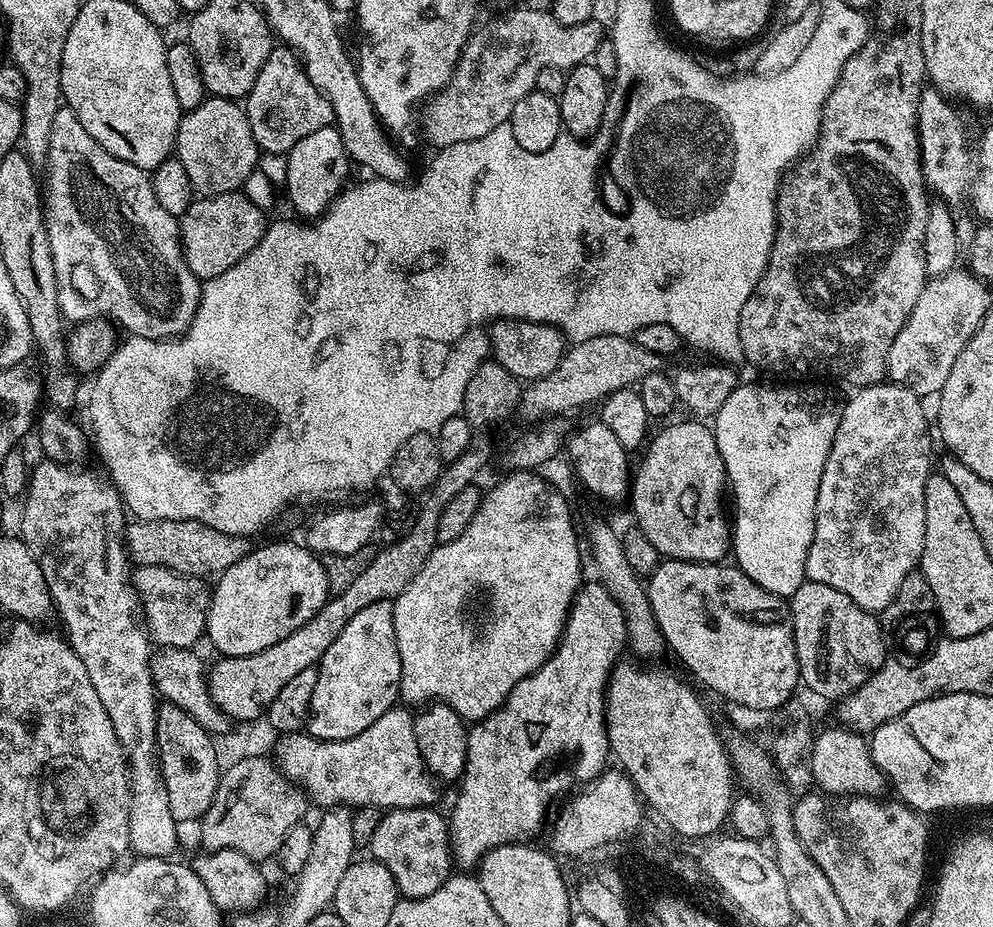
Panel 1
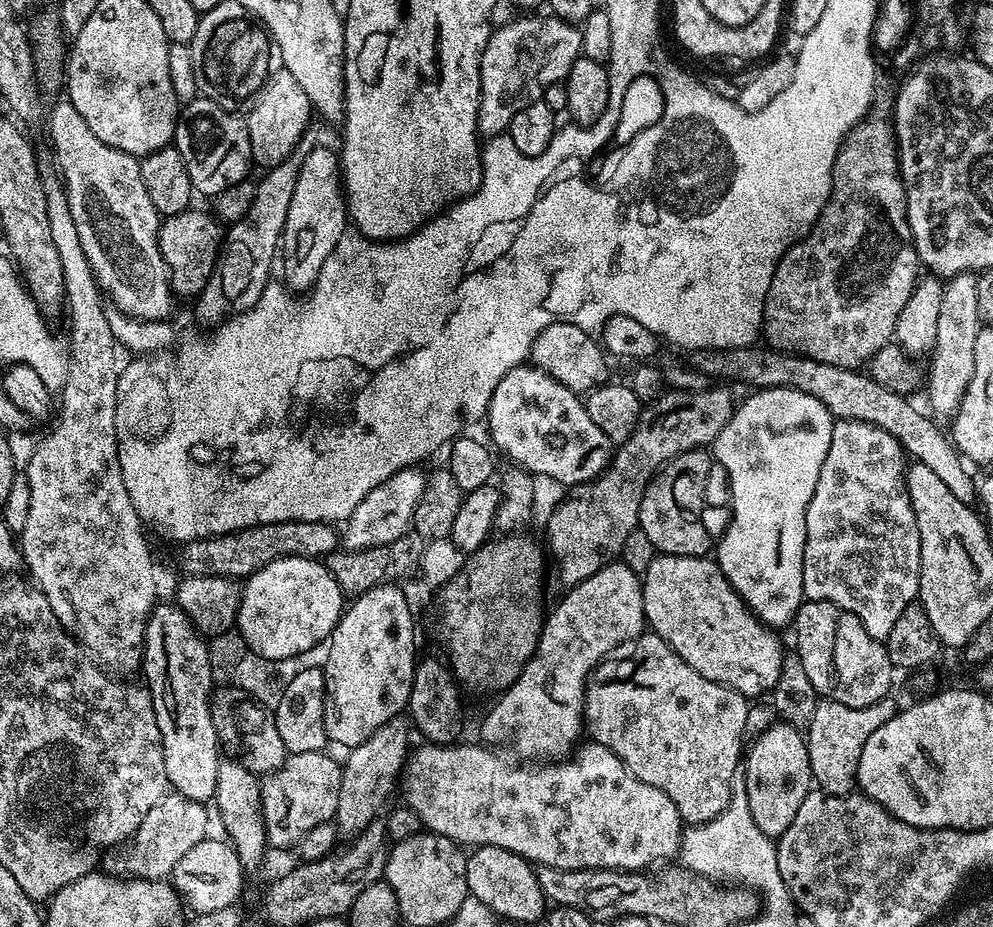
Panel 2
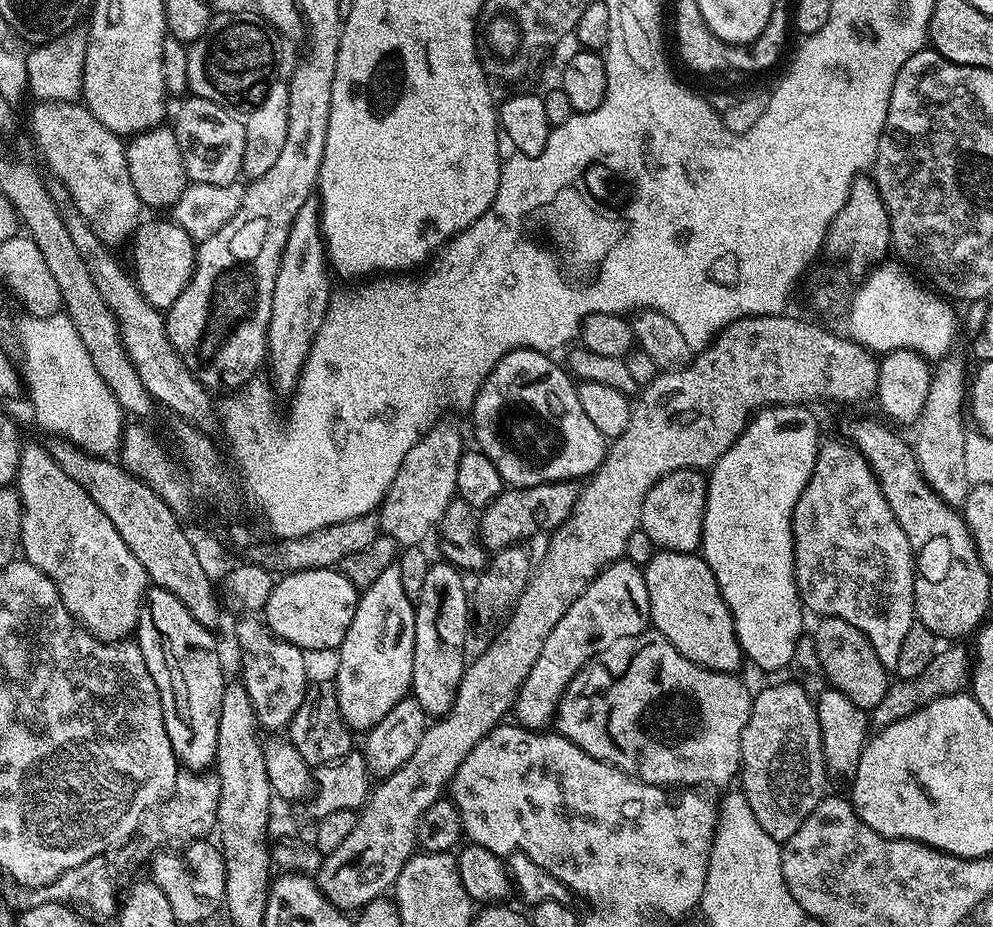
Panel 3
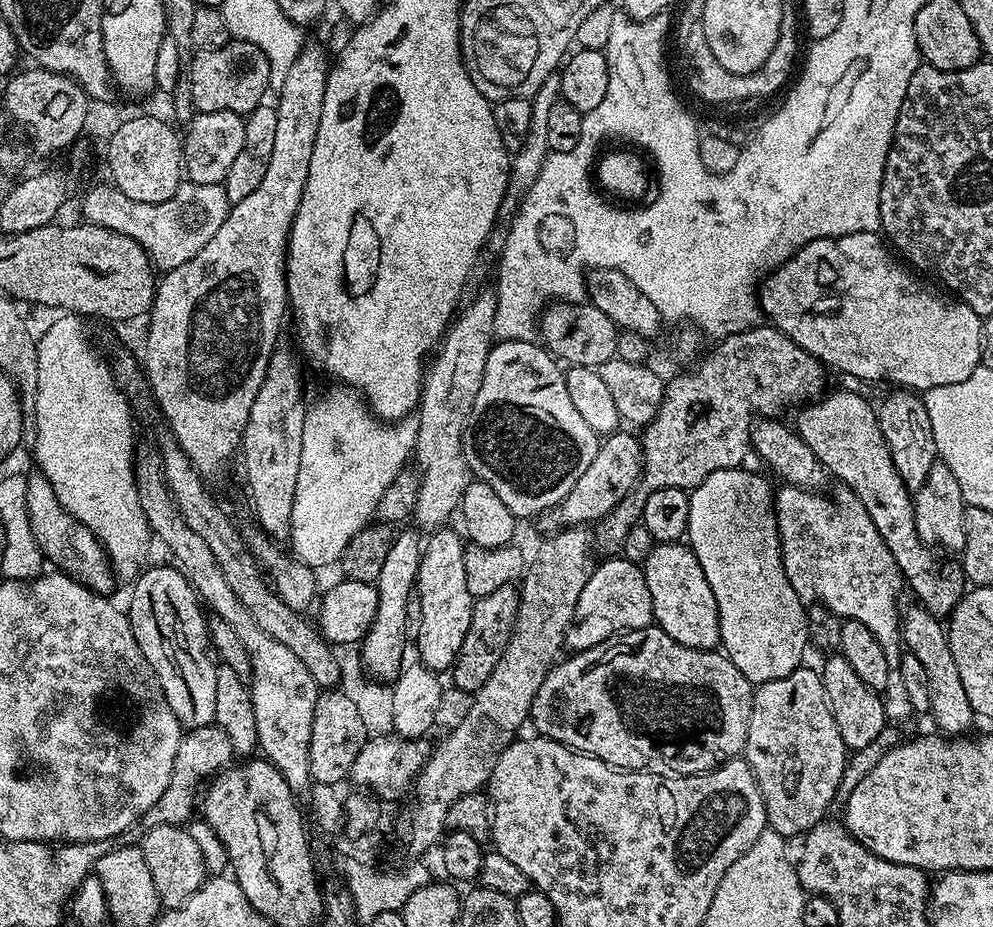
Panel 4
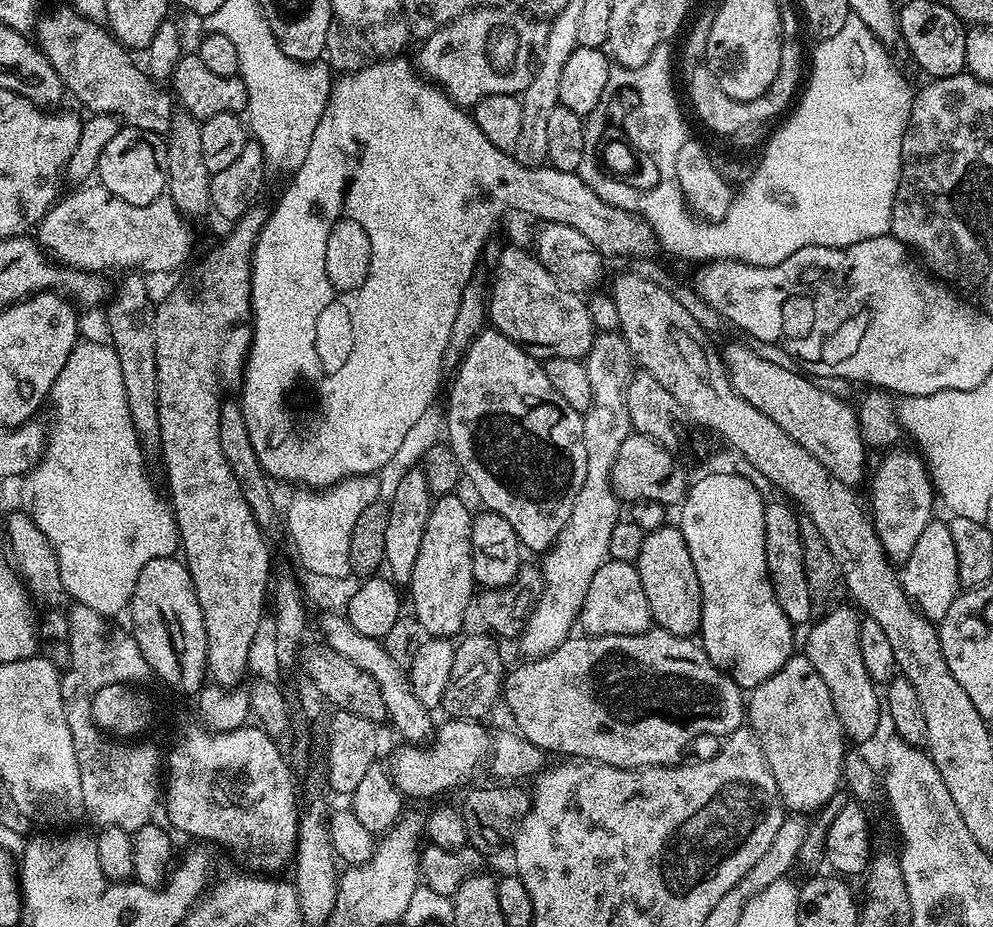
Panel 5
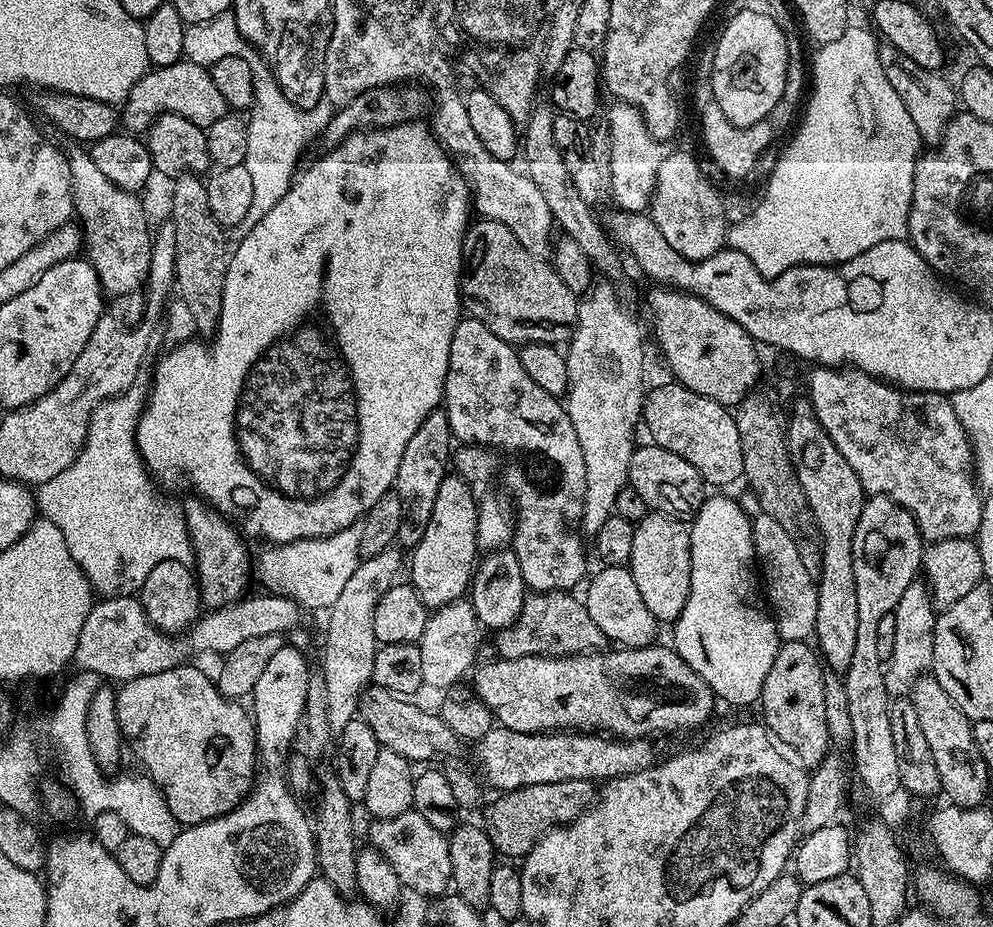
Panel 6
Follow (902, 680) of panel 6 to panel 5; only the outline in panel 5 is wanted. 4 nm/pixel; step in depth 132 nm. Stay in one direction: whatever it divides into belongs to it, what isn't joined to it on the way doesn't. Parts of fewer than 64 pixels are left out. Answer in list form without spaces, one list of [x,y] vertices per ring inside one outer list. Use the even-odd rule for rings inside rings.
[[[933,518],[926,530],[922,530],[914,550],[910,550],[910,558],[903,561],[900,585],[920,613],[933,622],[946,618],[946,610],[954,606],[954,598],[962,585],[958,578],[958,554],[954,550],[954,538],[950,538],[950,530],[943,519]]]

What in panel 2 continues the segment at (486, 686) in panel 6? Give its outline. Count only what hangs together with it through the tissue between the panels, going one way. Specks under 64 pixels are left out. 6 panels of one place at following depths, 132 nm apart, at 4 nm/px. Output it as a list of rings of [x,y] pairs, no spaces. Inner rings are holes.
[[[642,634],[635,640],[632,650],[633,652],[629,656],[624,656],[621,660],[616,660],[617,658],[605,659],[588,677],[588,683],[584,686],[584,722],[587,735],[589,732],[592,735],[589,737],[595,743],[606,746],[611,750],[639,780],[662,790],[662,794],[666,794],[666,798],[670,798],[670,802],[674,802],[680,819],[685,825],[695,826],[710,822],[718,814],[722,814],[722,810],[730,802],[730,782],[734,779],[734,770],[741,767],[742,764],[740,735],[748,728],[749,697],[743,696],[740,692],[735,692],[725,684],[719,684],[710,678],[702,678],[702,674],[698,674],[698,670],[691,668],[661,636]]]

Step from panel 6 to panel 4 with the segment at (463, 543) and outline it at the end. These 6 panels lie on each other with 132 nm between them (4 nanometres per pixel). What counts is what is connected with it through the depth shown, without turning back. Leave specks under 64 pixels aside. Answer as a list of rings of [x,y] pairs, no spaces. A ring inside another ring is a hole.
[[[445,526],[433,531],[429,535],[432,537],[423,541],[414,589],[422,600],[420,625],[414,633],[416,652],[420,655],[417,657],[419,663],[437,674],[447,673],[458,658],[462,640],[469,629],[474,603],[470,590],[466,590],[466,544],[459,531],[451,532],[450,529]]]

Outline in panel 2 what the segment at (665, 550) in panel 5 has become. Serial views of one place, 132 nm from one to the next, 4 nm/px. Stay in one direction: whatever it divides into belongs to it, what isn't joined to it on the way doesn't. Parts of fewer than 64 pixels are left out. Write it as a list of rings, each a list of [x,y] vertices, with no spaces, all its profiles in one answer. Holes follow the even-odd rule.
[[[658,554],[654,558],[654,562],[650,562],[650,566],[642,574],[642,583],[644,589],[642,590],[642,598],[644,599],[644,619],[647,627],[651,629],[657,636],[661,636],[674,651],[686,661],[691,668],[698,670],[698,674],[702,674],[702,678],[710,678],[719,684],[725,684],[728,688],[732,688],[735,692],[740,692],[743,696],[755,698],[760,696],[763,692],[771,693],[776,683],[779,680],[779,674],[782,670],[782,664],[786,648],[780,645],[780,640],[776,637],[777,633],[769,628],[767,624],[763,624],[756,619],[751,610],[744,604],[740,593],[732,589],[729,582],[729,577],[722,574],[721,565],[717,564],[715,559],[708,556],[665,556]]]

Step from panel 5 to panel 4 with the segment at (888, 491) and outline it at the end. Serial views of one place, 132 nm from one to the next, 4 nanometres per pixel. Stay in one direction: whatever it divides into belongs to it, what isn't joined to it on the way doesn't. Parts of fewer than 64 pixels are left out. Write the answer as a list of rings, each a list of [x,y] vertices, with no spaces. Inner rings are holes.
[[[892,390],[888,398],[878,406],[880,429],[884,435],[894,466],[902,482],[910,490],[917,490],[926,482],[930,470],[938,462],[934,434],[931,432],[930,417],[923,399],[912,390]]]

